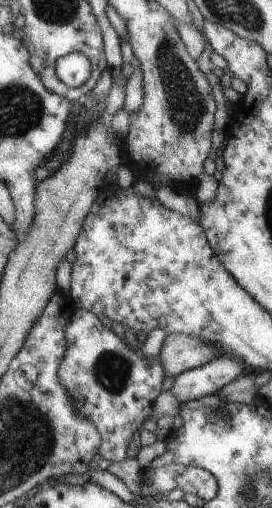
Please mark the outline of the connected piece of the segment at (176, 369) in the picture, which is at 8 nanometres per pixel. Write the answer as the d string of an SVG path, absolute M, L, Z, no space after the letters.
M170 333L164 337L157 358L164 367L164 376L175 376L185 370L202 366L220 354L212 343L196 336Z

